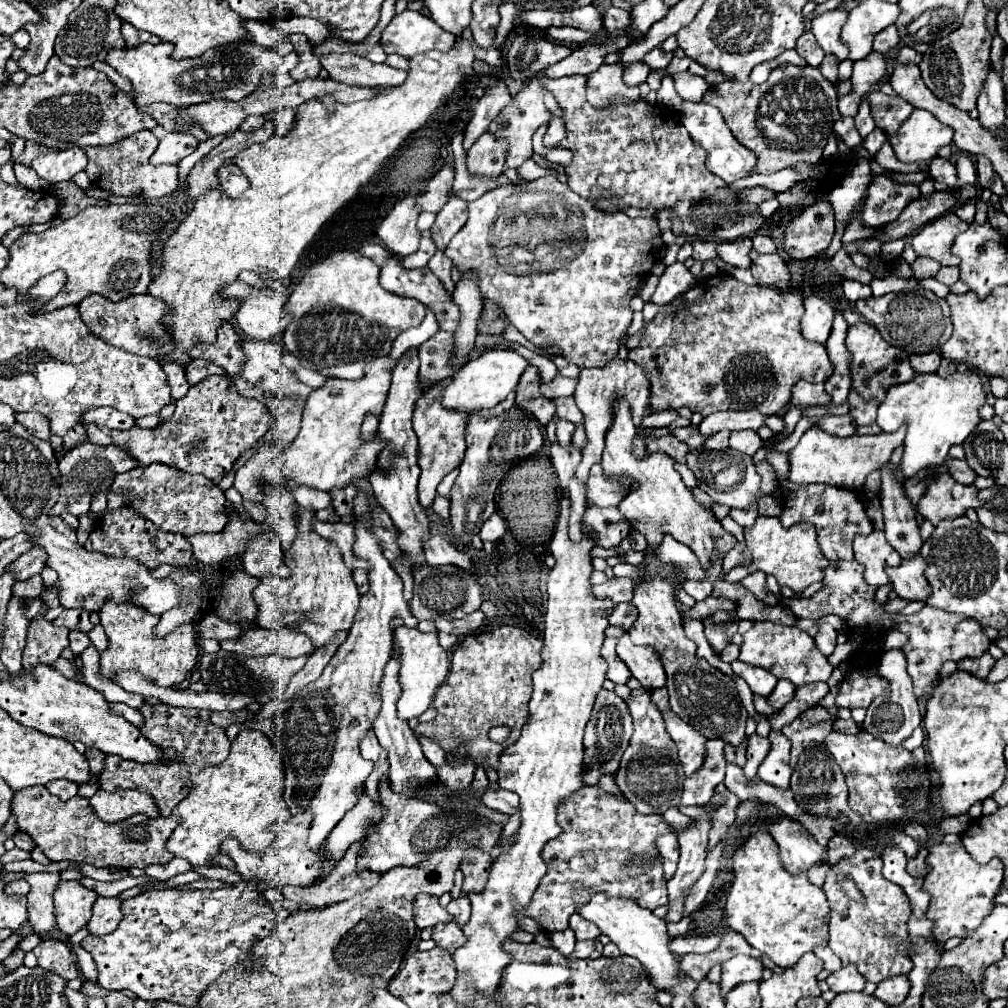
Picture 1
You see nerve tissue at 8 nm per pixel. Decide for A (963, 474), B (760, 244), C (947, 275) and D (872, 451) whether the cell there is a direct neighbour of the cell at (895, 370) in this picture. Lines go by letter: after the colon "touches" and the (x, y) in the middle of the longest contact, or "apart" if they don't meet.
A: apart
B: apart
C: apart
D: apart

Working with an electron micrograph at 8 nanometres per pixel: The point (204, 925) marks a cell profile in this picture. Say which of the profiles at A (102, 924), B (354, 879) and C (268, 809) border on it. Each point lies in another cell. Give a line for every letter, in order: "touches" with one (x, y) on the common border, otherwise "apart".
A: touches (115, 928)
B: touches (316, 881)
C: touches (244, 847)

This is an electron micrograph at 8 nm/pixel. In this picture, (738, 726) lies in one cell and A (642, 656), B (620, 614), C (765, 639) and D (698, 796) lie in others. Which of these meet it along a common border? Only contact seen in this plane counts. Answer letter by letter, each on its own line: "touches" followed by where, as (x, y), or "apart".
A: touches (655, 653)
B: touches (637, 616)
C: apart
D: touches (718, 738)

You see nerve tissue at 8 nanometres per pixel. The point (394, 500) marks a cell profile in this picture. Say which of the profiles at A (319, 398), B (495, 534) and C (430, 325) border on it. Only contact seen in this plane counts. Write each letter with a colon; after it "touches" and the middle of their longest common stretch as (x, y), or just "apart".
A: touches (389, 388)
B: apart
C: touches (407, 351)

